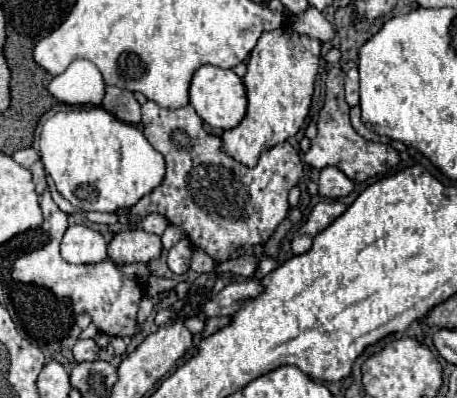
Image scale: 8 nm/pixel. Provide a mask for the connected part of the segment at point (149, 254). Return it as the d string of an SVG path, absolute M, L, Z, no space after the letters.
M123 230L109 242L109 258L117 264L147 264L161 256L161 238L145 230Z

